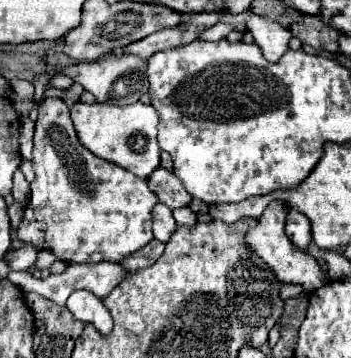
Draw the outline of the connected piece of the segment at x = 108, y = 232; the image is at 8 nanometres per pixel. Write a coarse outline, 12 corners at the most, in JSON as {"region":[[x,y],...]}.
{"region":[[38,105],[18,237],[66,263],[148,245],[148,181]]}

